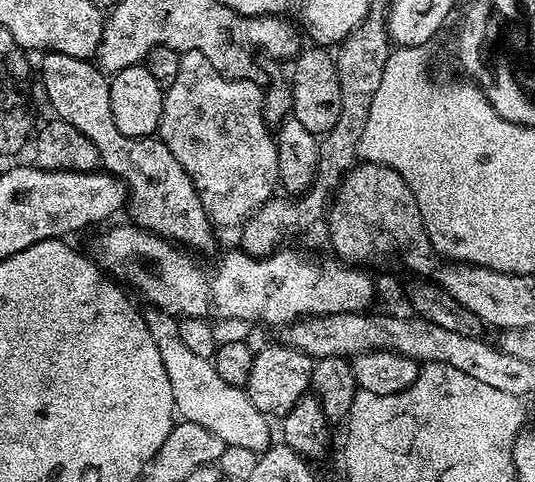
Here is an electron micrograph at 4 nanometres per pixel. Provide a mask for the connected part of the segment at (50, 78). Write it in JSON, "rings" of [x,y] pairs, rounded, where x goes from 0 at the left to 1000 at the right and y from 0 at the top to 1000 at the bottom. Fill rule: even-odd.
{"rings":[[[114,106],[84,112],[75,131],[75,164],[82,170],[82,189],[97,212],[103,245],[138,259],[168,293],[176,293],[176,309],[183,309],[193,353],[204,363],[217,365],[236,390],[236,438],[247,444],[245,461],[269,479],[299,488],[318,504],[342,508],[346,515],[366,521],[389,521],[402,508],[404,496],[396,490],[400,465],[389,452],[385,434],[370,409],[370,392],[363,392],[363,376],[340,351],[333,326],[310,309],[310,301],[297,284],[243,284],[213,259],[213,234],[206,226],[206,164],[178,129],[131,118]]]}

